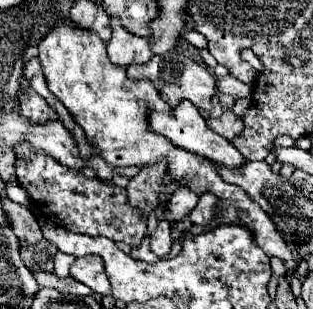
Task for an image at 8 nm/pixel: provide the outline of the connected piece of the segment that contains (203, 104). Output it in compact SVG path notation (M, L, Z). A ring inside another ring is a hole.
M171 51L167 55L155 55L147 65L131 65L131 69L127 69L127 77L131 81L141 81L141 79L153 81L161 99L167 101L171 107L177 107L183 99L189 99L195 107L203 111L213 109L211 97L215 95L215 75L207 71L203 65L197 65L193 59L187 59L177 51Z

